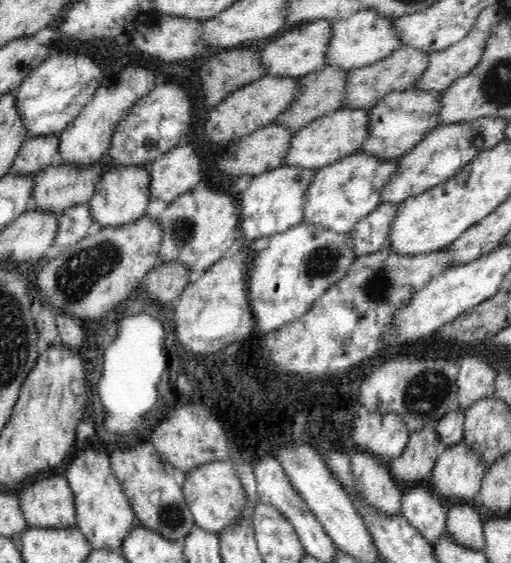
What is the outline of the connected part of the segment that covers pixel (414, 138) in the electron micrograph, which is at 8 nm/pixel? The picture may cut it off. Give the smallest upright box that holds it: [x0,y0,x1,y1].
[359,86,441,160]

